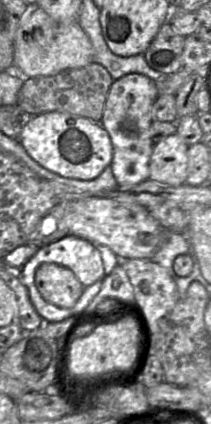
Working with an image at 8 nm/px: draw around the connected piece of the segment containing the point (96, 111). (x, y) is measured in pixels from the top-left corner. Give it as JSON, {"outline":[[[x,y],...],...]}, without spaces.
{"outline":[[[93,61],[84,67],[61,71],[54,75],[24,78],[17,105],[25,114],[29,115],[59,111],[100,122],[107,95],[113,82],[114,79],[108,70]]]}

